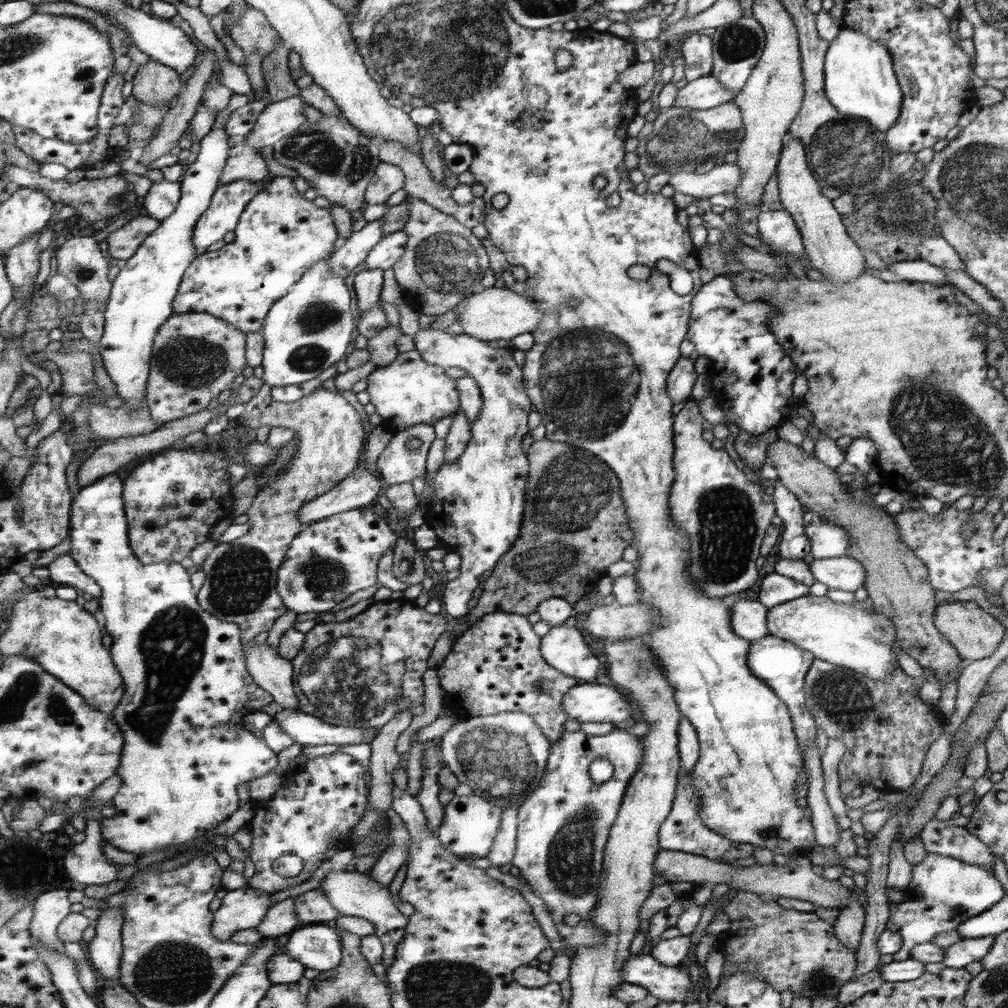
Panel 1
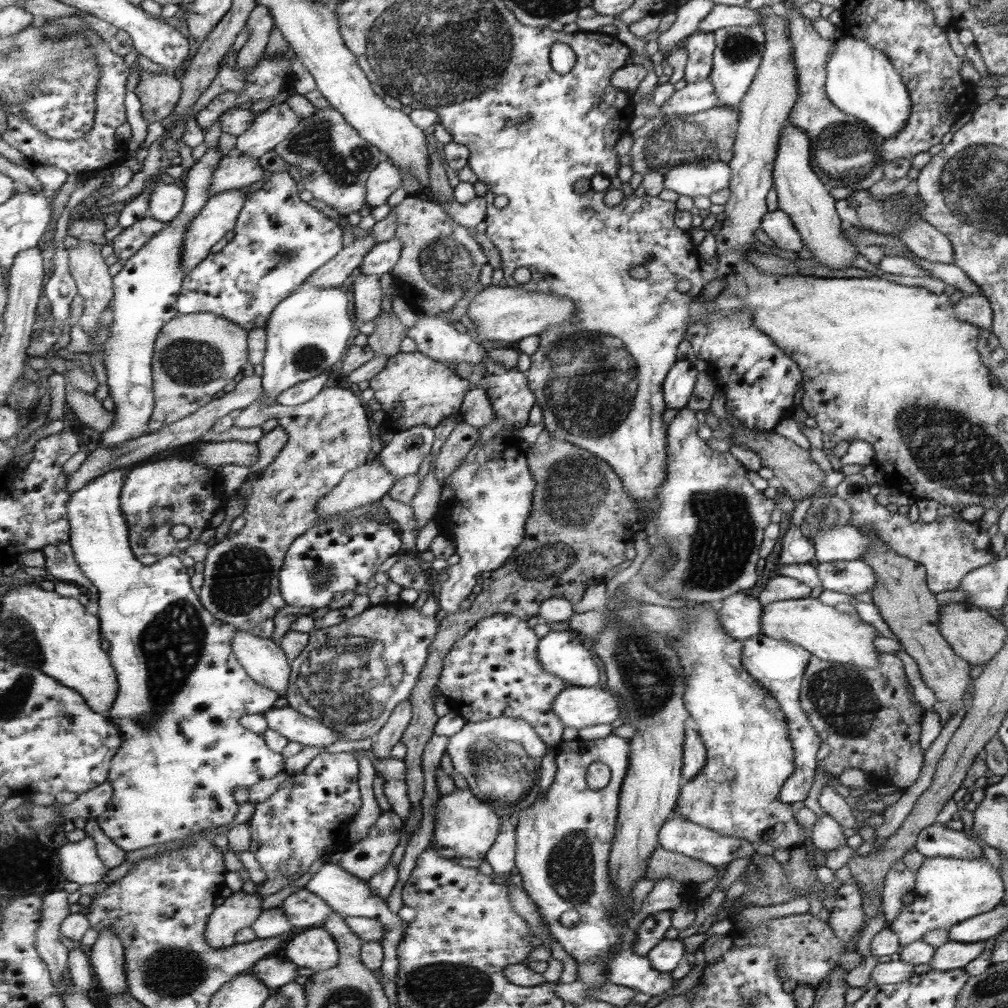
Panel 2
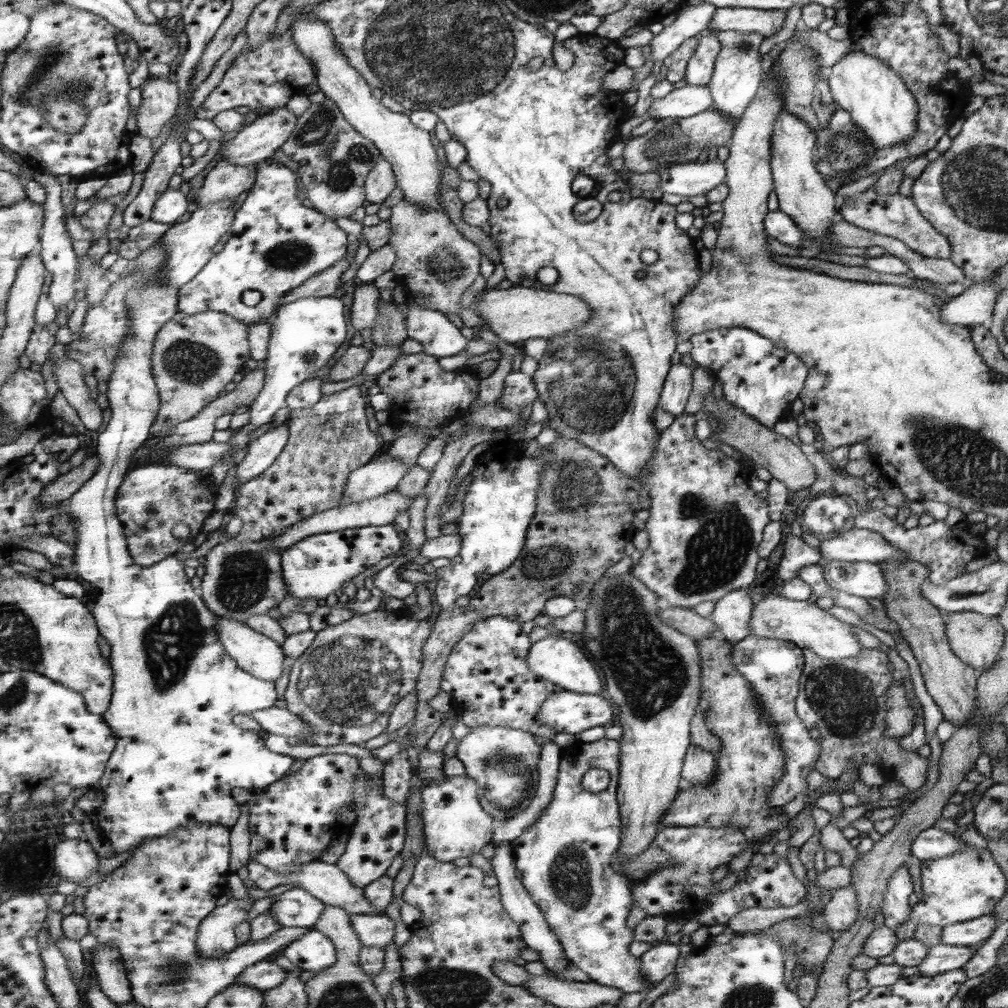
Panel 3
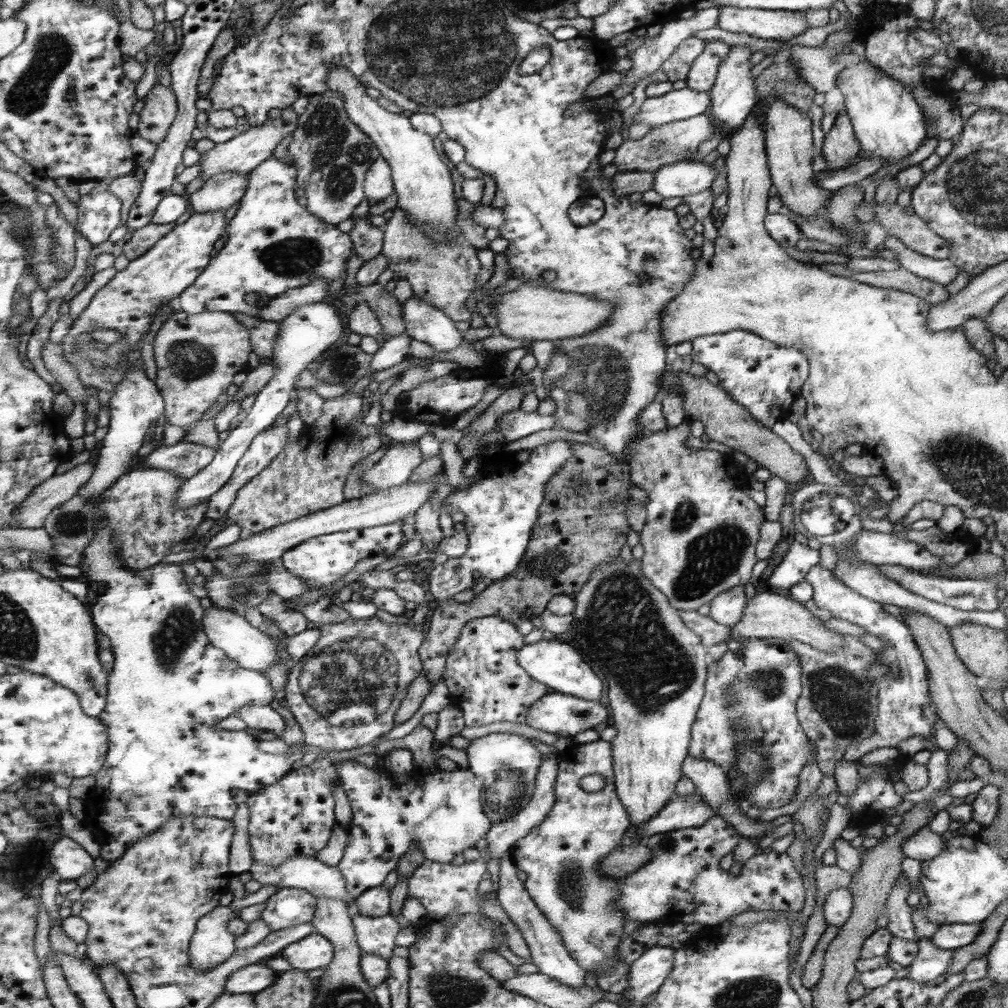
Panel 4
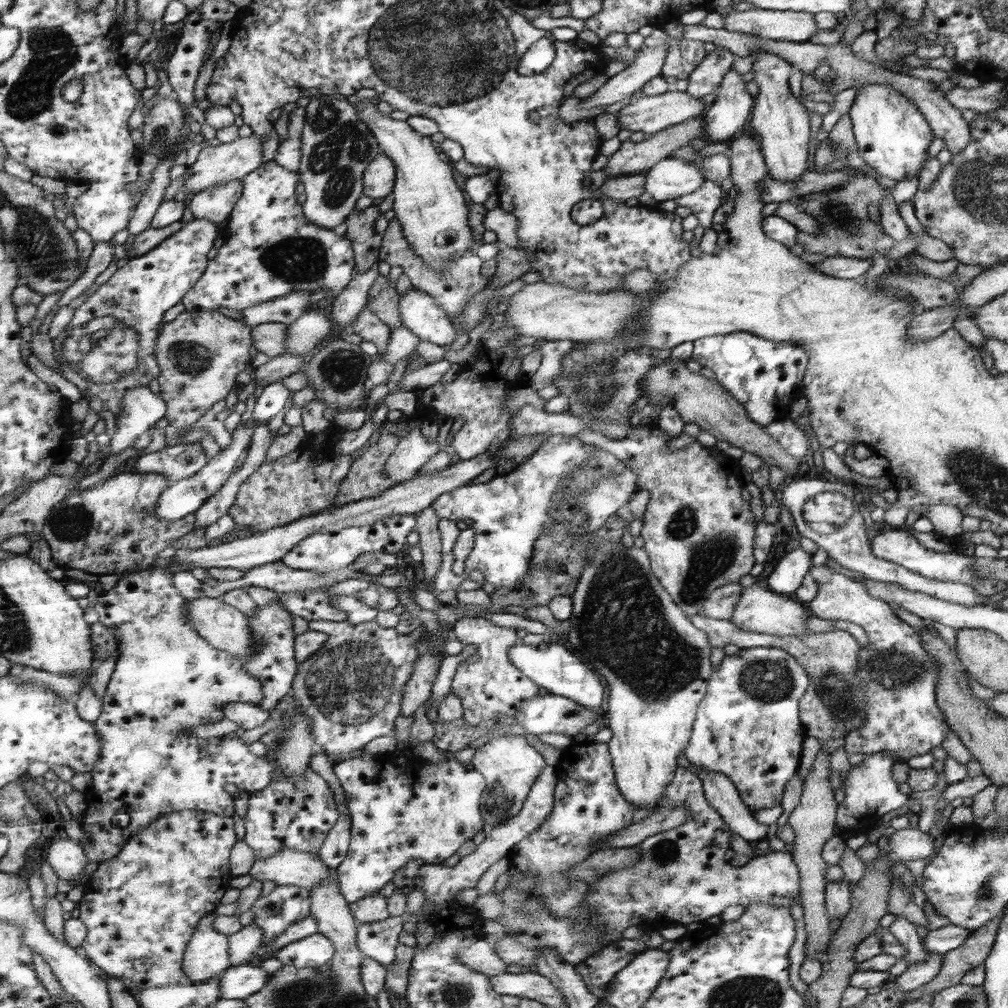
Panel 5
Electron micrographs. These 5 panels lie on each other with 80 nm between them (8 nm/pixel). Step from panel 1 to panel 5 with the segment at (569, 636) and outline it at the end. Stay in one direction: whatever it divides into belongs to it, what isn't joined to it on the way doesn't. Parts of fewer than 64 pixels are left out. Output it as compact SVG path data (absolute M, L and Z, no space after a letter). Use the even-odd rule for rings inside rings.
M519 641L510 648L510 662L522 671L530 680L537 682L538 686L547 690L550 694L556 694L564 698L578 702L584 708L590 708L594 712L600 710L604 700L604 684L600 676L596 676L581 658L576 658L566 646L562 644L546 644L538 646Z

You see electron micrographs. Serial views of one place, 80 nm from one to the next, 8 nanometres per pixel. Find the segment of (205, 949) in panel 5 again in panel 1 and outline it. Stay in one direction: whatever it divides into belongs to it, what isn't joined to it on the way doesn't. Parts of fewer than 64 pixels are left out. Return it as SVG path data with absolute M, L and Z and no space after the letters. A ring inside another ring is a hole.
M247 886L228 891L221 906L214 912L213 930L215 937L223 943L230 943L233 932L257 928L273 906L270 891Z

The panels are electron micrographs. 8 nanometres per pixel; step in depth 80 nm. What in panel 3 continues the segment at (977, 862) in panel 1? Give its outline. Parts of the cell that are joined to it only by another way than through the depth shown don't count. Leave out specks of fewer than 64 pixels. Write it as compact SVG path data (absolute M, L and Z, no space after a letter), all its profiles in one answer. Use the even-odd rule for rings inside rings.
M930 827L920 832L911 846L911 855L921 861L946 858L963 850L963 842L954 833Z

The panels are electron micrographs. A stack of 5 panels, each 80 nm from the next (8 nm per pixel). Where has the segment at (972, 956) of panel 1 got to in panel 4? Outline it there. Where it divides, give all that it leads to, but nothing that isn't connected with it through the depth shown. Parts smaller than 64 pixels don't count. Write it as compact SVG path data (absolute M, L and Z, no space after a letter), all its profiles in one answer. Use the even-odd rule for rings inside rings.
M918 939L919 955L912 961L907 979L930 982L947 972L954 950L938 949L930 939Z

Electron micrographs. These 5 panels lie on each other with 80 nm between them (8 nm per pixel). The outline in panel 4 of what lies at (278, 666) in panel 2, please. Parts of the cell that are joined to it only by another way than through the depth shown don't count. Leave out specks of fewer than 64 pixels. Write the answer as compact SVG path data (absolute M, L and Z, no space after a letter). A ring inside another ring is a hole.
M208 601L204 629L205 633L209 635L210 642L215 647L225 651L230 659L240 663L247 670L262 674L270 667L270 664L277 661L279 650L274 640L265 632L250 625L244 615L240 615L234 610L226 610L220 606L214 606Z

